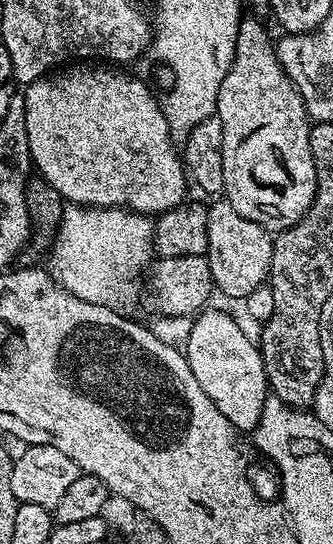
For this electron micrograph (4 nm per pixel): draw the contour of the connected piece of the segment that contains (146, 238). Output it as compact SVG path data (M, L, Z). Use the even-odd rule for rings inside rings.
M70 206L61 212L61 223L47 255L47 270L57 284L83 301L129 309L125 307L133 303L137 278L141 270L143 275L155 255L153 225L150 216L123 207Z

